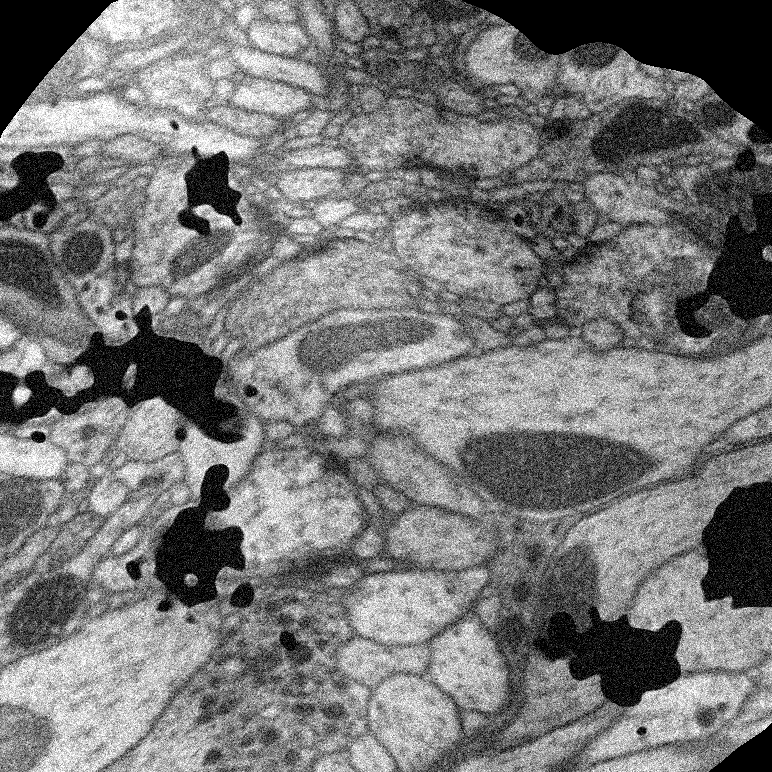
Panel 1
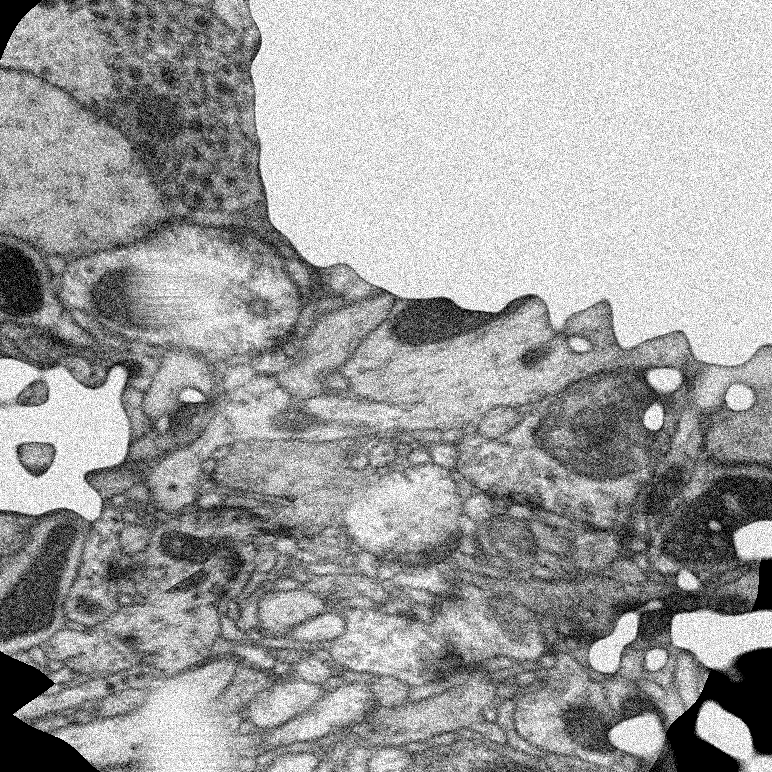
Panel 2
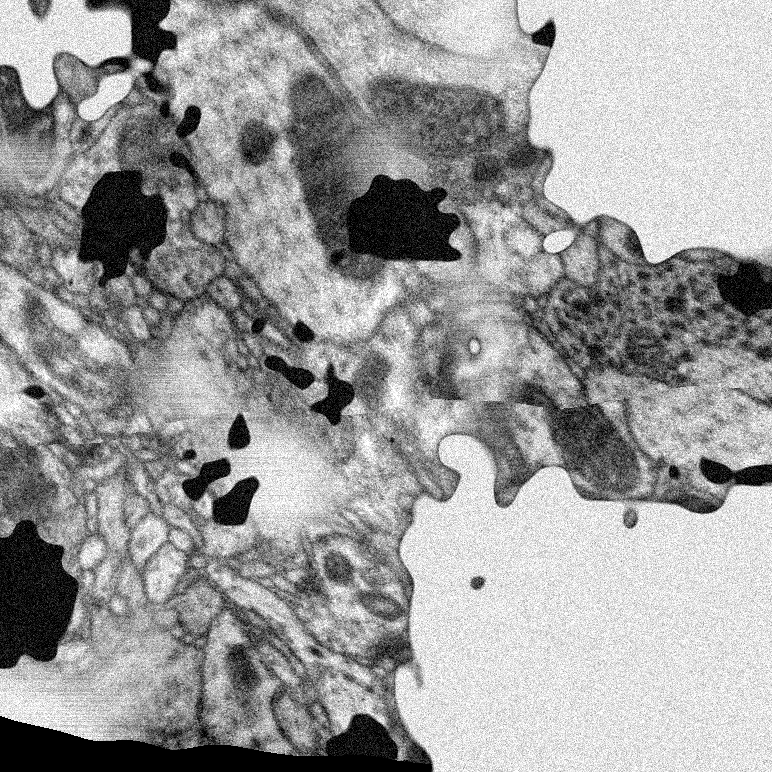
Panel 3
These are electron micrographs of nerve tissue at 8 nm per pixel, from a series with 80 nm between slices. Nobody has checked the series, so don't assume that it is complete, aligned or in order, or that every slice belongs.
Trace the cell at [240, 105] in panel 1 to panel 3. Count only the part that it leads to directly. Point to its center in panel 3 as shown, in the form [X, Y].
[162, 571]

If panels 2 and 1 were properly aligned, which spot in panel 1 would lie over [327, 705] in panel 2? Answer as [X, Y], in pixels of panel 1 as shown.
[323, 89]

